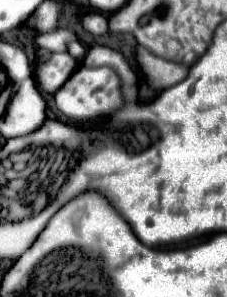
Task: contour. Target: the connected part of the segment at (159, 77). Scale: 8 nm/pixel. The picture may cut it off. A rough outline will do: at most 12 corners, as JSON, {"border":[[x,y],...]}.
{"border":[[135,45],[135,61],[157,93],[187,75],[181,63],[165,61]]}

